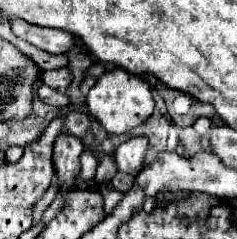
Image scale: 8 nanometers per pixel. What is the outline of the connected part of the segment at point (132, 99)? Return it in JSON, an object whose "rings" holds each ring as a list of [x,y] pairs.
{"rings":[[[113,68],[113,70],[105,72],[101,78],[97,78],[95,86],[89,90],[87,108],[89,108],[89,114],[107,132],[123,134],[123,132],[129,132],[135,126],[139,126],[143,120],[147,120],[151,116],[151,112],[155,110],[155,100],[151,96],[149,84],[143,78],[133,76],[133,74],[129,74],[127,70],[121,70],[121,68]]]}

